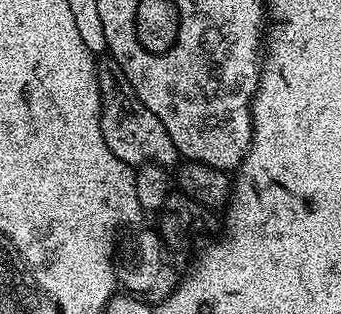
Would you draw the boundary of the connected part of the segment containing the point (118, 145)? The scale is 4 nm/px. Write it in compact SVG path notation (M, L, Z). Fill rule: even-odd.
M110 56L101 57L96 62L96 79L100 93L100 127L106 148L110 148L118 160L133 168L143 166L146 162L156 162L165 168L175 167L178 155L174 140L170 140L166 128L162 128L162 120L158 120L158 116L154 116L154 112L150 112L150 108L138 100L120 65Z

